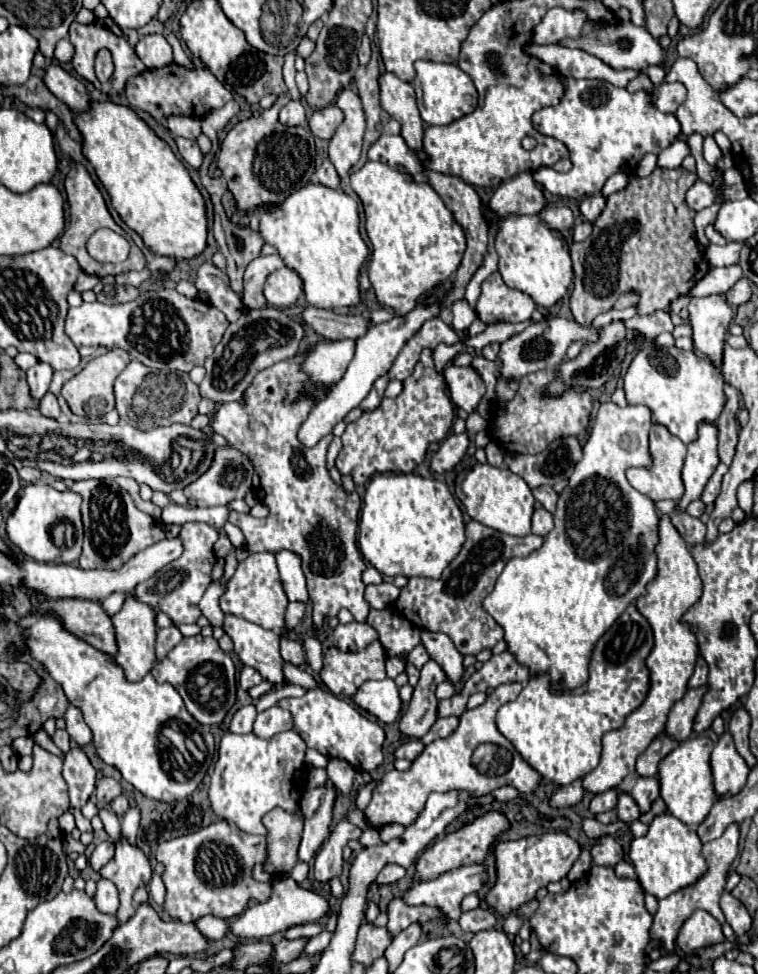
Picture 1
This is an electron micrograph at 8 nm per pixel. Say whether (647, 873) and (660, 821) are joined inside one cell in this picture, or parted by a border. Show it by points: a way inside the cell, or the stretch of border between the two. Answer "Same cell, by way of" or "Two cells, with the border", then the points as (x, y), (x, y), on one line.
Same cell, by way of (645, 865), (651, 858), (659, 839)

